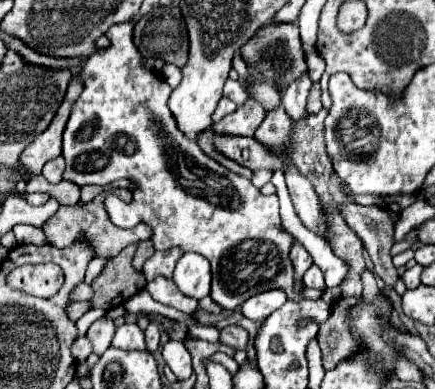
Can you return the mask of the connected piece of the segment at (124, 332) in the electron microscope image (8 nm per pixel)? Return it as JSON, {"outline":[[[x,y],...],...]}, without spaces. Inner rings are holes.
{"outline":[[[121,325],[115,331],[113,337],[113,345],[121,347],[121,349],[145,349],[145,339],[143,339],[143,331],[137,325]]]}

